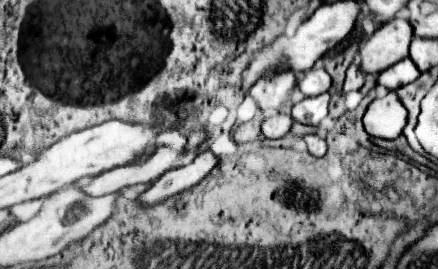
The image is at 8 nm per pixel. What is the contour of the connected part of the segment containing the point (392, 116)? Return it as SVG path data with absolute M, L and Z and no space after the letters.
M388 92L384 98L376 98L366 114L364 114L364 128L370 136L394 140L402 134L406 126L406 108L398 100L396 92Z

